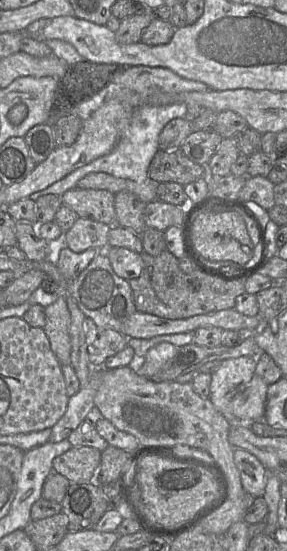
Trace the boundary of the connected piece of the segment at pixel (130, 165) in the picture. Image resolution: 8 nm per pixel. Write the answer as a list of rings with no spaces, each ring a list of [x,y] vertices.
[[[183,102],[162,106],[143,105],[134,109],[129,125],[110,153],[76,169],[44,190],[31,194],[29,199],[36,201],[39,197],[44,195],[61,196],[66,191],[75,188],[78,181],[90,173],[106,173],[116,178],[129,179],[137,183],[148,181],[148,168],[153,157],[159,150],[158,139],[162,129],[171,120],[184,118],[186,112],[187,104]]]

